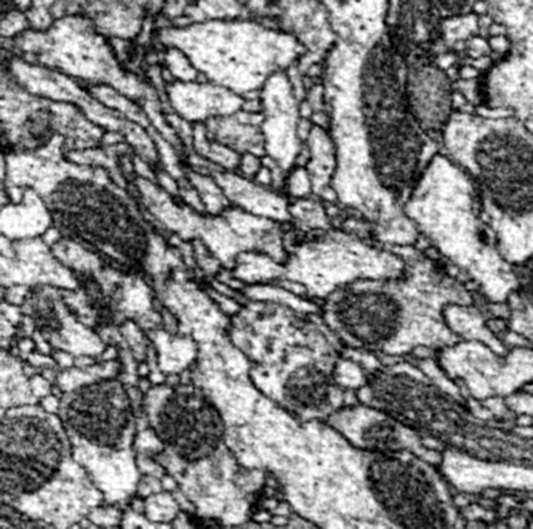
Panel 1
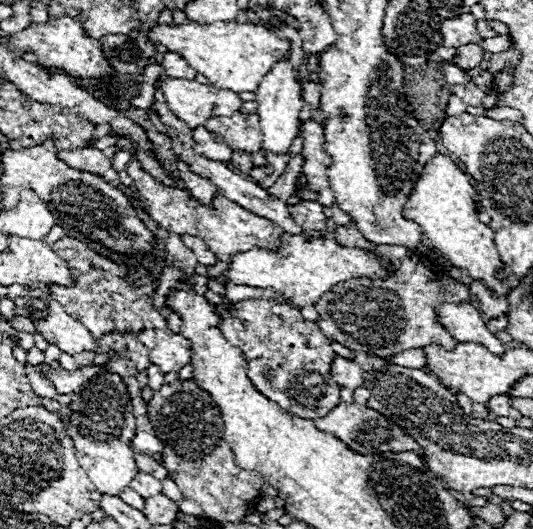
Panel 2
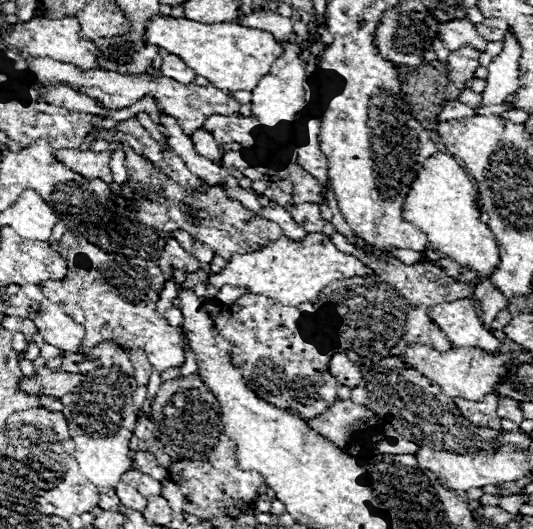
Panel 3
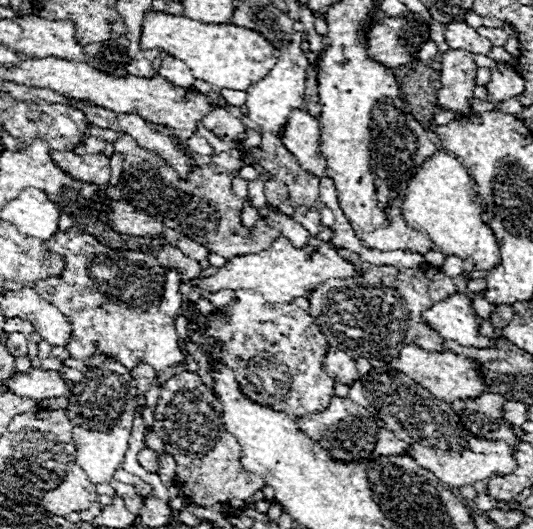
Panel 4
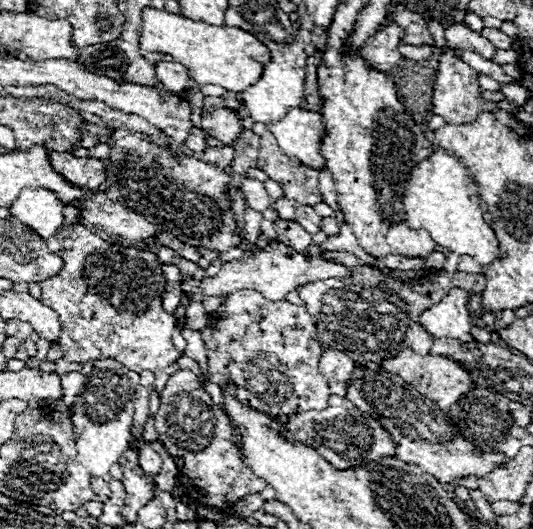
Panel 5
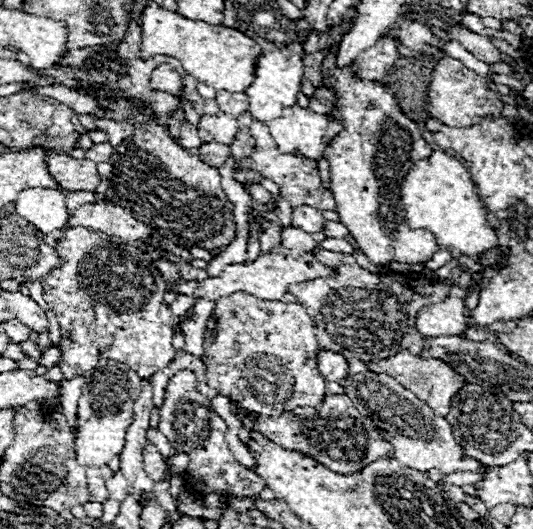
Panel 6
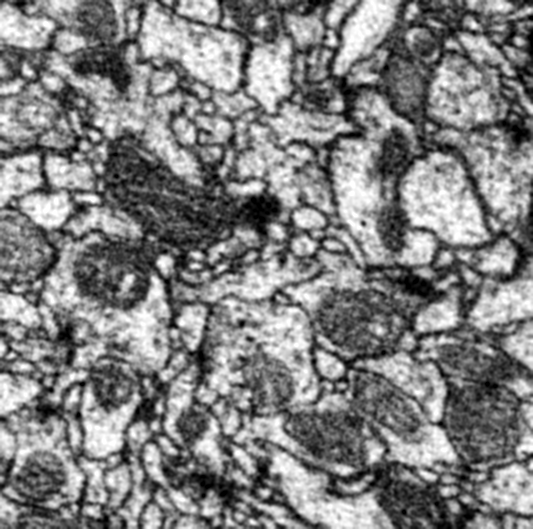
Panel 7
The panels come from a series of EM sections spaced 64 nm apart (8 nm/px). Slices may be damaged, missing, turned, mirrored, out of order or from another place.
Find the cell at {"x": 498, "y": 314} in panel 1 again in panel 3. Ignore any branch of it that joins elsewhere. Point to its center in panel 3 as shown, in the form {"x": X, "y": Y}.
{"x": 491, "y": 303}

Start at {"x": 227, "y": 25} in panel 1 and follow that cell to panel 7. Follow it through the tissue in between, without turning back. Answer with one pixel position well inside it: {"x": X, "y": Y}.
{"x": 214, "y": 56}

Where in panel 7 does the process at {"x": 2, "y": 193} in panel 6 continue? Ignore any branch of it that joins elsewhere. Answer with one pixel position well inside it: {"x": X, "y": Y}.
{"x": 0, "y": 182}

